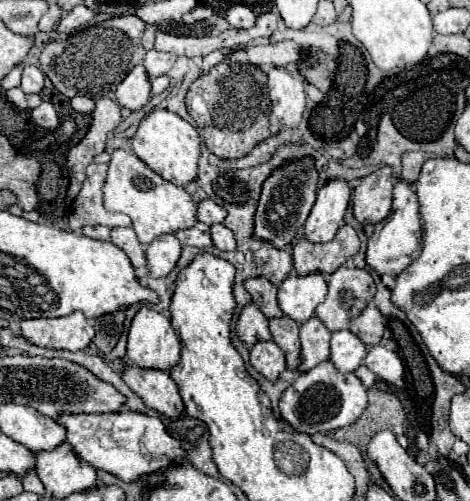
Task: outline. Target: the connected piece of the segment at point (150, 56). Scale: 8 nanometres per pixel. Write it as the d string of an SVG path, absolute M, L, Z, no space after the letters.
M148 50L144 58L144 68L148 70L150 76L162 76L168 74L168 70L174 66L176 54L172 52L158 52L158 50Z

